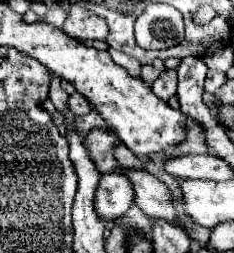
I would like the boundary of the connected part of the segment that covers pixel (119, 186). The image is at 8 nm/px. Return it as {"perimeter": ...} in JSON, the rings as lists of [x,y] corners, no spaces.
{"perimeter":[[[106,173],[98,185],[98,197],[96,197],[96,205],[98,205],[98,215],[102,217],[102,221],[114,221],[118,217],[122,217],[134,203],[134,187],[130,183],[130,179],[120,173]]]}

